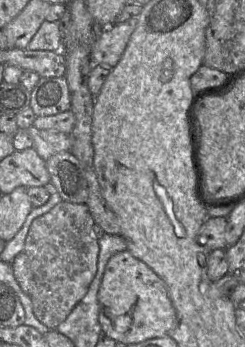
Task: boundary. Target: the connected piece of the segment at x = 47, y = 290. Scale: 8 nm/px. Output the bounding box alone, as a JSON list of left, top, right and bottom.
[24,200,99,330]

